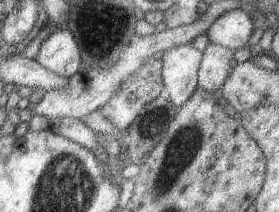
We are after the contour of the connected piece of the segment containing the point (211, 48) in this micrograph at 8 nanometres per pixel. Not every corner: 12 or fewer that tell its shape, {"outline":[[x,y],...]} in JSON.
{"outline":[[209,44],[198,72],[198,87],[209,94],[231,74],[235,53]]}

